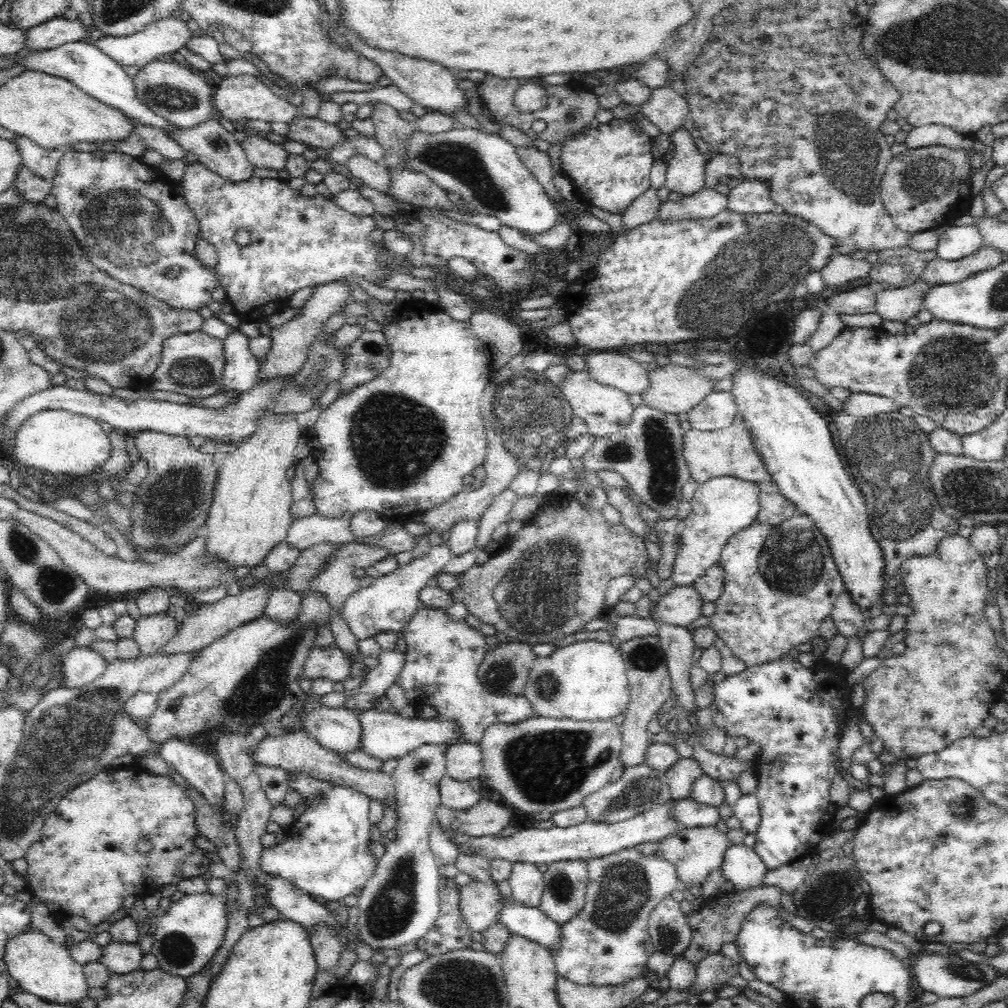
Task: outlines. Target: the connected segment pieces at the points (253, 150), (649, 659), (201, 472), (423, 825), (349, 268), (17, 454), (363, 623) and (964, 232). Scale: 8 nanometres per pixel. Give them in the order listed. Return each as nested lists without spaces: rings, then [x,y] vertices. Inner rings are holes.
[[[252,137],[246,138],[240,144],[252,167],[273,171],[281,171],[285,168],[289,153],[276,142]]]
[[[644,636],[622,642],[619,647],[627,677],[629,680],[630,702],[628,703],[626,720],[621,726],[623,746],[617,754],[625,768],[644,763],[644,752],[651,745],[648,724],[655,718],[658,709],[670,698],[670,681],[666,665],[666,656],[660,645],[658,636]]]
[[[143,431],[134,440],[140,454],[146,458],[149,474],[140,486],[133,488],[135,503],[130,507],[132,519],[132,534],[129,535],[129,542],[133,546],[142,546],[146,550],[152,551],[154,546],[163,548],[178,548],[182,544],[190,541],[190,532],[200,528],[207,522],[207,514],[213,500],[216,474],[219,471],[212,460],[211,453],[205,454],[196,449],[187,436],[170,436],[163,432]]]
[[[423,744],[398,759],[397,767],[392,772],[393,790],[396,799],[397,821],[395,838],[385,845],[385,853],[378,859],[376,872],[363,886],[357,900],[359,916],[355,926],[358,936],[374,952],[387,948],[400,948],[405,944],[417,941],[435,926],[440,906],[440,870],[439,863],[431,852],[429,836],[430,826],[435,821],[436,809],[442,805],[439,791],[440,781],[447,774],[444,745]]]
[[[199,162],[187,163],[187,166],[186,166],[185,170],[183,171],[182,179],[178,183],[180,183],[182,186],[182,189],[183,189],[182,195],[183,195],[184,199],[186,199],[186,205],[188,205],[188,207],[190,207],[190,211],[192,211],[192,214],[194,215],[194,217],[196,217],[196,222],[198,223],[202,238],[206,239],[206,241],[208,241],[208,243],[210,243],[210,245],[213,245],[215,247],[215,250],[217,253],[216,266],[214,266],[214,268],[212,268],[211,270],[212,270],[212,274],[214,274],[214,276],[216,277],[217,286],[222,288],[222,290],[224,290],[226,300],[232,305],[232,312],[242,322],[261,322],[261,321],[264,321],[271,314],[274,314],[275,312],[278,312],[283,307],[287,306],[287,303],[289,302],[292,294],[294,294],[294,292],[296,292],[296,290],[300,290],[300,288],[304,288],[305,286],[316,287],[316,286],[320,286],[320,284],[326,284],[328,282],[336,282],[336,281],[341,280],[347,276],[358,276],[360,278],[365,278],[366,280],[368,280],[368,282],[372,282],[372,284],[382,284],[388,277],[391,277],[392,275],[402,274],[402,273],[404,273],[404,275],[412,275],[411,272],[409,272],[409,271],[412,271],[414,268],[418,268],[418,267],[414,267],[414,265],[412,265],[412,263],[410,263],[410,261],[408,261],[408,259],[406,259],[406,257],[402,258],[400,256],[396,256],[396,254],[394,254],[394,252],[390,251],[385,246],[385,242],[383,242],[382,246],[379,246],[379,245],[373,243],[371,240],[369,240],[371,233],[378,228],[376,226],[375,220],[372,218],[372,215],[371,216],[356,216],[355,214],[352,214],[351,212],[348,212],[347,210],[340,208],[339,204],[336,204],[334,195],[333,196],[322,196],[321,194],[318,193],[318,194],[311,196],[311,197],[304,196],[304,195],[301,195],[300,191],[298,191],[298,190],[291,190],[287,186],[286,181],[281,181],[278,178],[277,179],[266,179],[266,178],[256,178],[256,176],[252,176],[252,177],[249,177],[248,180],[234,183],[232,181],[226,181],[226,179],[224,179],[224,177],[219,176],[218,174],[216,174],[214,172],[208,171],[208,168],[206,168],[206,166],[202,165]],[[239,230],[245,230],[248,232],[248,235],[250,235],[250,243],[248,245],[241,246],[235,240],[235,237],[236,237],[237,232]],[[386,251],[390,252],[391,254],[394,254],[396,261],[393,261],[392,263],[388,263],[388,262],[384,262],[384,261],[380,260],[380,258],[381,258],[380,256],[384,255]]]
[[[41,410],[23,422],[15,432],[12,456],[29,471],[46,470],[82,478],[95,473],[110,456],[110,439],[102,431],[99,421],[72,414],[65,410]]]
[[[442,541],[439,545],[432,546],[424,556],[412,559],[410,563],[401,565],[398,570],[375,577],[372,585],[367,588],[360,587],[346,600],[342,608],[342,619],[358,641],[373,638],[384,632],[401,633],[418,612],[419,591],[429,584],[436,573],[441,572],[452,557],[454,554],[451,548]]]
[[[974,223],[973,225],[951,226],[939,236],[935,251],[937,256],[944,260],[958,260],[974,254],[984,246],[983,236]]]

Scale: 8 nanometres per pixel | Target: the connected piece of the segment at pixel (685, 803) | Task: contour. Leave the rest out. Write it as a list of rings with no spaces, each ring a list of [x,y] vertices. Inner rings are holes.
[[[689,799],[676,801],[673,815],[682,828],[716,826],[722,820],[718,806],[697,803]]]

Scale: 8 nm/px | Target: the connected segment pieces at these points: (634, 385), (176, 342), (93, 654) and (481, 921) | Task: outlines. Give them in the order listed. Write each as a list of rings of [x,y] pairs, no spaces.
[[[616,350],[582,354],[584,373],[604,386],[618,389],[627,395],[640,394],[648,388],[646,370],[633,359]]]
[[[196,331],[186,334],[168,336],[162,342],[160,362],[150,376],[146,386],[152,391],[185,394],[190,398],[204,398],[219,392],[224,366],[223,341],[204,332]]]
[[[75,647],[64,659],[63,682],[66,688],[80,688],[104,675],[105,658],[90,647]]]
[[[472,880],[459,888],[458,906],[468,928],[474,932],[484,932],[498,918],[502,908],[498,889],[491,881]]]

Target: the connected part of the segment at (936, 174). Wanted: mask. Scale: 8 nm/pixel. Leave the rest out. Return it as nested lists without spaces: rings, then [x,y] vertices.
[[[930,146],[930,148],[907,149],[900,155],[896,155],[887,171],[884,173],[880,197],[884,201],[888,214],[893,218],[894,224],[906,232],[920,232],[935,229],[954,219],[966,214],[968,206],[974,196],[971,195],[970,164],[967,150],[951,150],[944,146]]]

